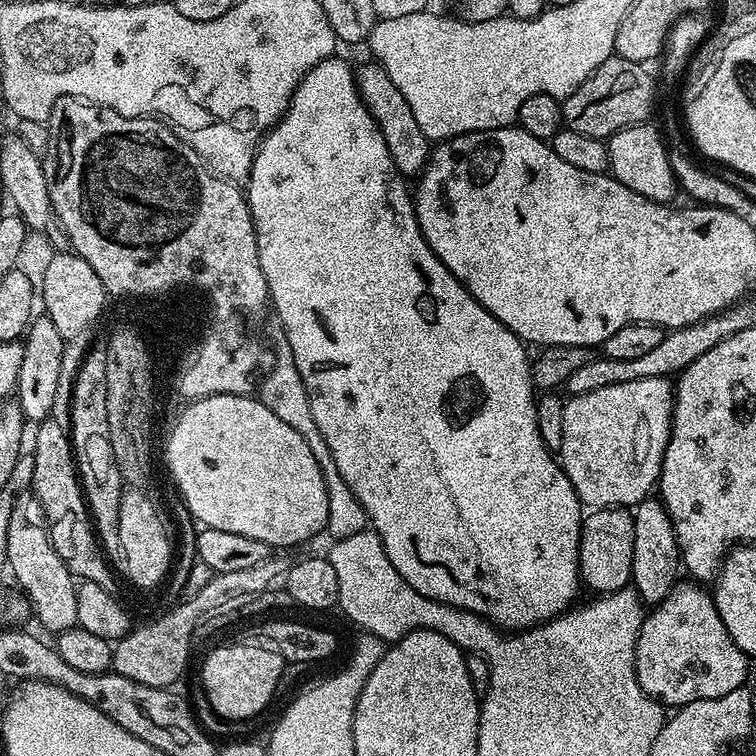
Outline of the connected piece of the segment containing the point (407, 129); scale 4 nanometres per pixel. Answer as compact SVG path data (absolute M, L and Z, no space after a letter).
M375 62L364 64L355 69L356 88L364 105L370 110L374 122L382 130L382 138L386 138L386 146L394 158L394 166L405 178L419 177L430 159L430 142L422 130L418 130L418 122L414 122L414 114L410 114L410 106L406 98L398 91L398 86L390 82L390 74L386 74L384 67Z

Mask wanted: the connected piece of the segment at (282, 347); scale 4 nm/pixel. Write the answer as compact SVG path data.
M283 338L277 339L276 361L273 362L272 369L266 372L263 373L264 380L262 376L258 384L258 398L266 406L266 410L278 414L278 418L282 418L286 426L298 430L298 434L306 438L306 446L310 446L310 454L314 454L322 470L328 499L327 535L332 535L331 539L337 541L350 538L350 534L365 531L369 527L368 516L364 513L358 498L354 498L350 486L342 482L342 474L338 474L338 466L334 466L334 458L330 458L330 446L326 446L326 438L322 438L322 430L318 430L318 425L314 422L314 414L310 414L310 402L306 394L306 386L302 386L302 374L298 374L298 366L294 366L294 354Z

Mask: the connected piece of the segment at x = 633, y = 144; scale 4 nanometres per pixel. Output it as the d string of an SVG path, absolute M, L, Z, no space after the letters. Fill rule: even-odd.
M652 122L635 124L629 128L623 128L609 136L608 145L608 168L610 175L622 186L642 194L659 204L668 204L678 195L678 185L674 170L671 169L669 149L665 147L661 129Z

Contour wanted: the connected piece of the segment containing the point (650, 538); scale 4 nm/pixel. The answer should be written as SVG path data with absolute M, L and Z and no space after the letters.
M649 498L640 501L639 504L635 505L632 516L634 520L634 552L630 584L631 587L635 588L645 605L655 606L661 604L666 598L666 594L670 594L670 590L676 587L678 583L676 575L681 575L682 561L680 559L678 538L674 534L674 526L670 522L670 514L665 510L659 499Z

